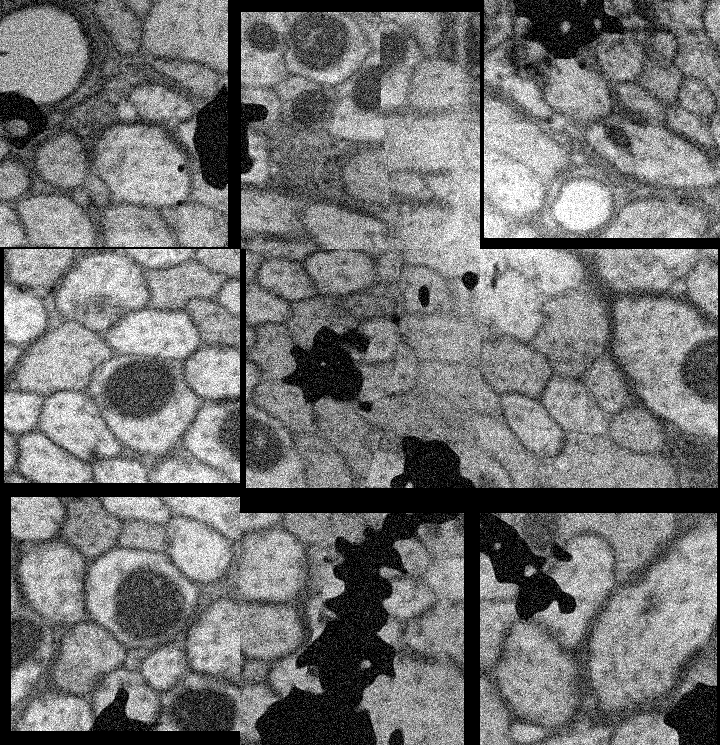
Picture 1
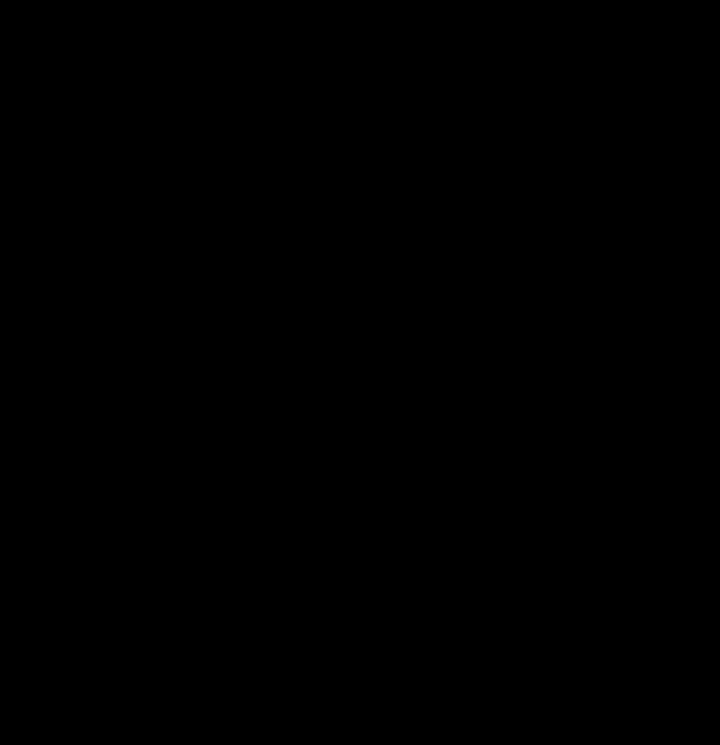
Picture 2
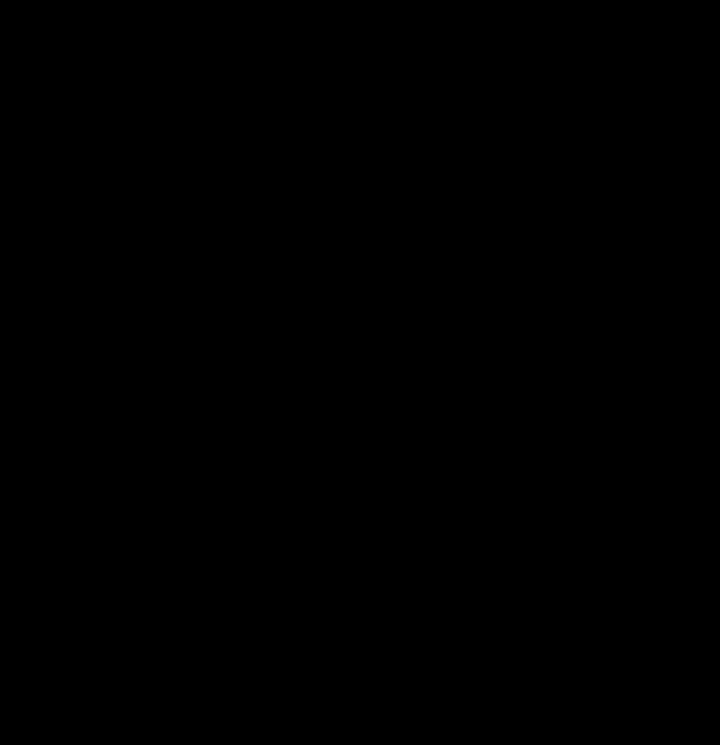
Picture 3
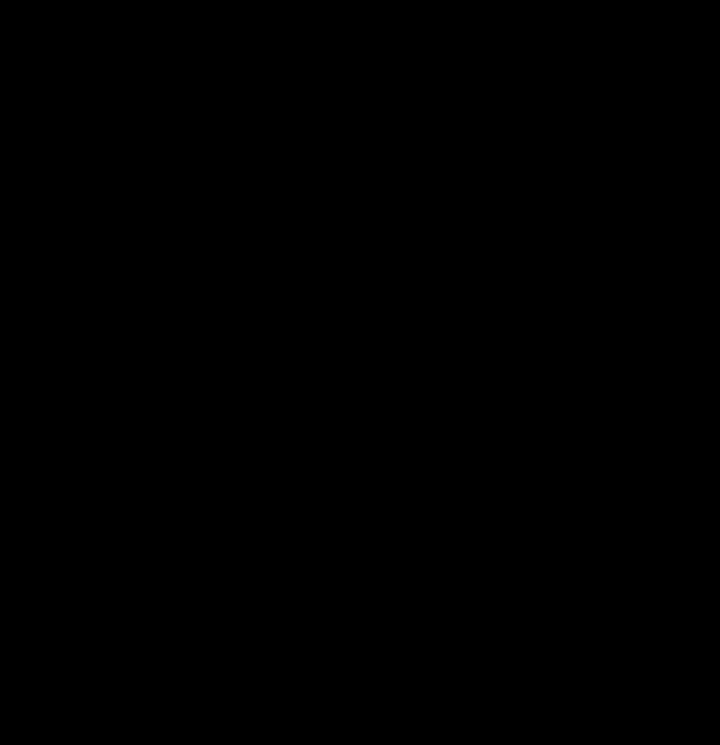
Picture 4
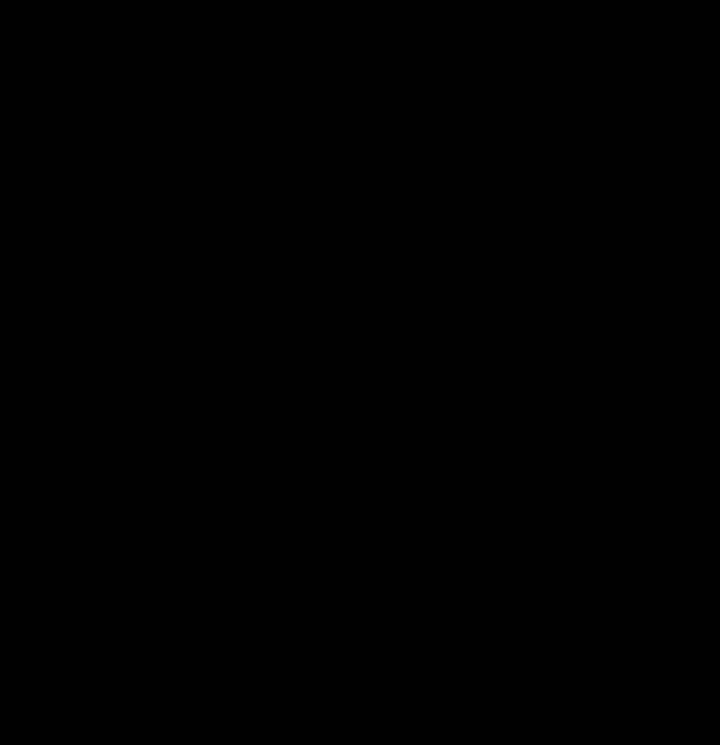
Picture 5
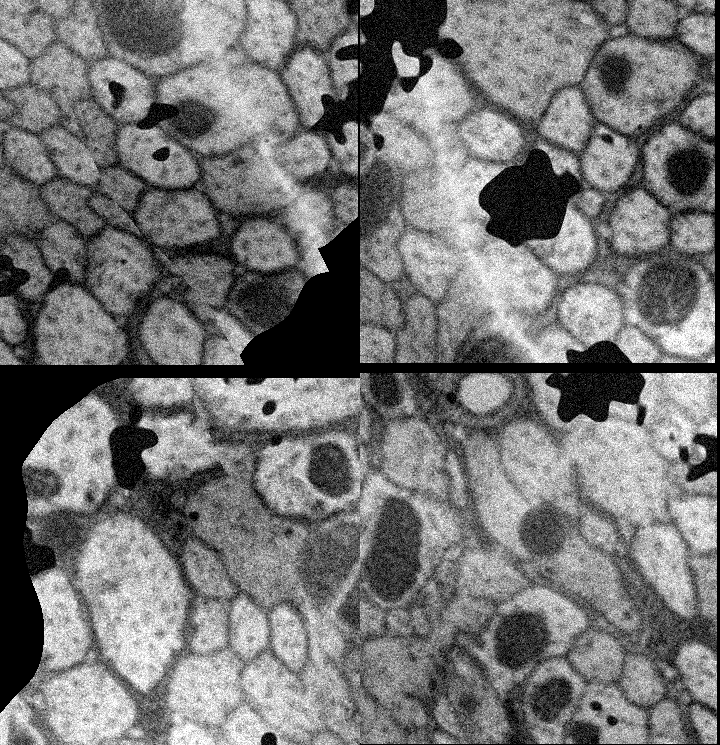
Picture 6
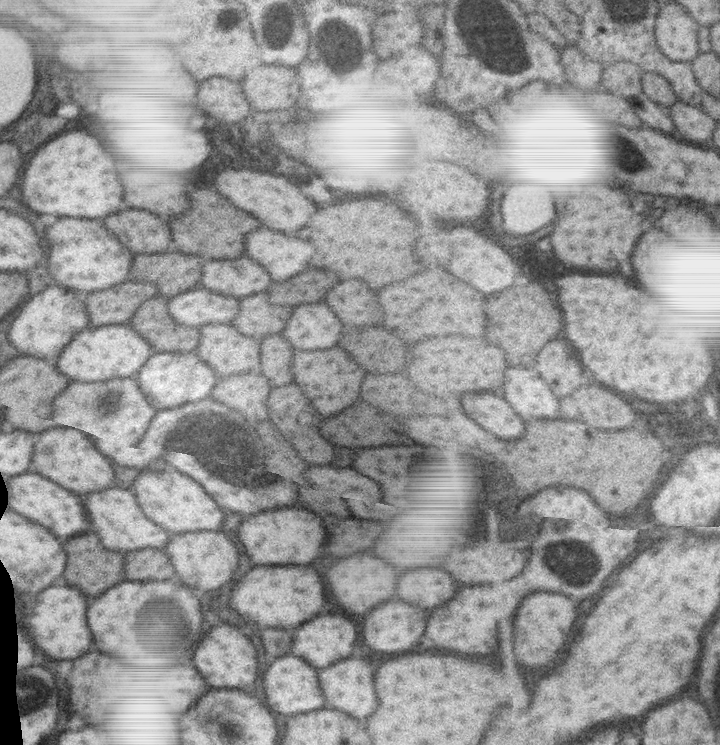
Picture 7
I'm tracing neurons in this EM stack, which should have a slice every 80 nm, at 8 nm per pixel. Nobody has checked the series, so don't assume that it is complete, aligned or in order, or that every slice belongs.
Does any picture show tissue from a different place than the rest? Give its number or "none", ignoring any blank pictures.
none

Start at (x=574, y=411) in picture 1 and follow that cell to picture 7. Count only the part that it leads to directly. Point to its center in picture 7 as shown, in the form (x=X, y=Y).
(x=525, y=389)

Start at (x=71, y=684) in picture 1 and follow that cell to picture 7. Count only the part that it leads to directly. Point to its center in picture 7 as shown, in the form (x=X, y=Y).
(x=98, y=681)

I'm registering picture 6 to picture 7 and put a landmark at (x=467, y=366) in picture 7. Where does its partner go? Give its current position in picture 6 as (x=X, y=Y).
(x=277, y=694)

